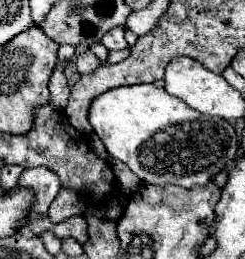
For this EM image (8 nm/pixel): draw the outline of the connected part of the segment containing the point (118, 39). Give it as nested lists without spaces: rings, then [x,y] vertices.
[[[115,27],[113,31],[109,31],[107,35],[103,35],[103,45],[109,49],[109,51],[113,51],[113,49],[127,49],[129,45],[127,45],[127,41],[125,41],[125,37],[123,37],[123,27]]]

